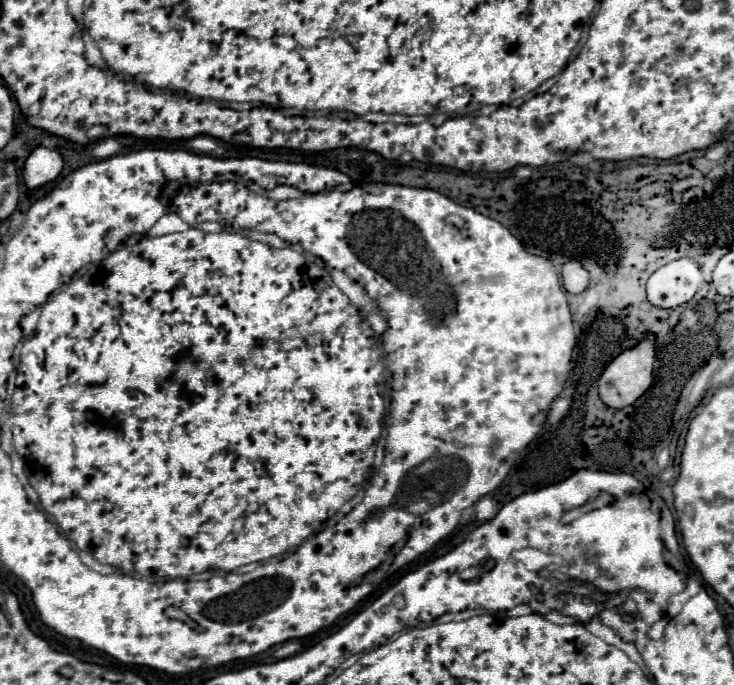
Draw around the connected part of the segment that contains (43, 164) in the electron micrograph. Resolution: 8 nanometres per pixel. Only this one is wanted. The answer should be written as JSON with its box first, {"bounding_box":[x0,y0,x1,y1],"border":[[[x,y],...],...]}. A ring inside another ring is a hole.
{"bounding_box":[22,146,64,190],"border":[[[40,146],[28,156],[28,160],[24,164],[22,180],[28,190],[36,190],[44,184],[54,182],[60,176],[63,166],[64,160],[57,150]]]}

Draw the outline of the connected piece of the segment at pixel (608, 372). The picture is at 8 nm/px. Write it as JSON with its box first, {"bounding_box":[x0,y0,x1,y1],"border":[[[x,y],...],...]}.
{"bounding_box":[598,332,656,408],"border":[[[646,332],[644,338],[636,346],[624,350],[620,356],[616,356],[606,366],[606,370],[598,378],[600,400],[610,408],[626,408],[626,406],[634,404],[652,386],[654,360],[656,360],[656,336],[652,332]]]}

